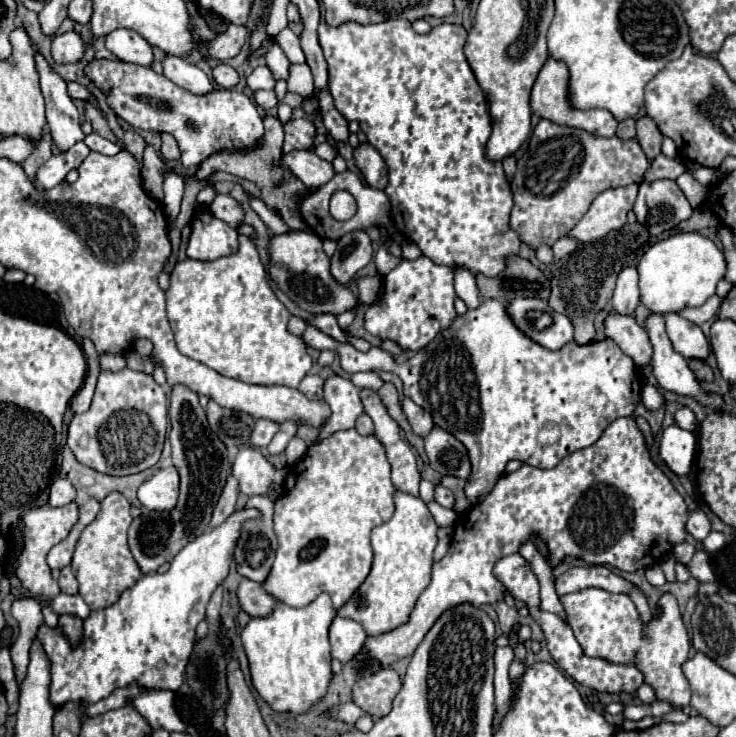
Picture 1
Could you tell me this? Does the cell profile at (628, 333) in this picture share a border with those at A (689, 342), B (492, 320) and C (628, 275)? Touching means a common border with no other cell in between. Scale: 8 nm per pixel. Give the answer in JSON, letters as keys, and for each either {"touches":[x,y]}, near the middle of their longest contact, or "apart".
{"A":"apart","B":{"touches":[622,351]},"C":{"touches":[620,312]}}

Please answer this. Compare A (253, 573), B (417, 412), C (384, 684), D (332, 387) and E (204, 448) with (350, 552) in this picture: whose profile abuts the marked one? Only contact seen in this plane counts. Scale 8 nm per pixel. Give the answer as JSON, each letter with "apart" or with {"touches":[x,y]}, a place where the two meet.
{"A":{"touches":[277,541]},"B":"apart","C":"apart","D":{"touches":[336,431]},"E":"apart"}

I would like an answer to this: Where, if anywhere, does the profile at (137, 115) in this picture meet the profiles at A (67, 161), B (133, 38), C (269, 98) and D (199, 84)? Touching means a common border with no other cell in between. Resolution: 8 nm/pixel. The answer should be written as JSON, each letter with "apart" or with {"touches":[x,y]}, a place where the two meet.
{"A":"apart","B":{"touches":[134,63]},"C":{"touches":[256,104]},"D":{"touches":[186,89]}}

